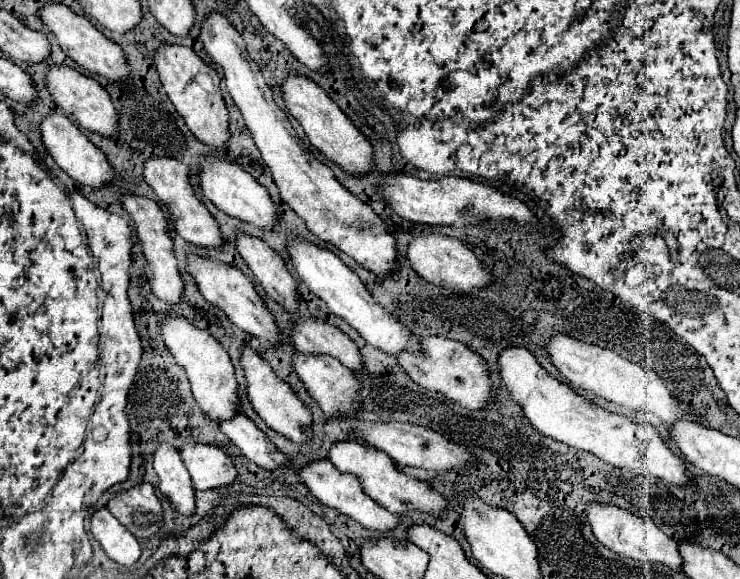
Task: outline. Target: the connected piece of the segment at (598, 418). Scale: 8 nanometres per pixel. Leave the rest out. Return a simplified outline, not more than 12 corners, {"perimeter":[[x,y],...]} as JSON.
{"perimeter":[[526,348],[498,378],[544,436],[688,484],[654,426],[606,412]]}

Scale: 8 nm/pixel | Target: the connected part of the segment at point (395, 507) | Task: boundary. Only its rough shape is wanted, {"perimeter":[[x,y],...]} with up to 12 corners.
{"perimeter":[[334,442],[328,460],[392,514],[448,504],[384,452]]}

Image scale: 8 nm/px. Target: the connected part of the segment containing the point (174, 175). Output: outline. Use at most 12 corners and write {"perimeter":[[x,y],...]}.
{"perimeter":[[148,158],[144,182],[166,204],[174,230],[220,246],[218,224],[194,196],[190,168]]}

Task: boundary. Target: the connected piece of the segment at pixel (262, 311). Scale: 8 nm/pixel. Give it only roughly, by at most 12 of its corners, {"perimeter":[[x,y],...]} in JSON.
{"perimeter":[[186,254],[200,294],[244,332],[278,344],[278,328],[238,268]]}

